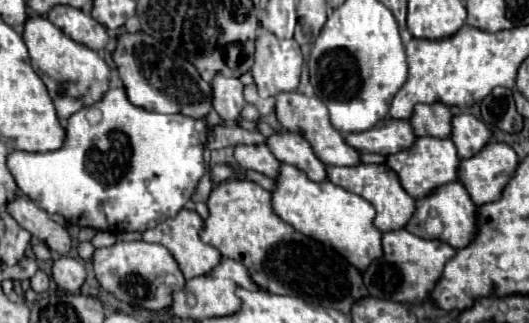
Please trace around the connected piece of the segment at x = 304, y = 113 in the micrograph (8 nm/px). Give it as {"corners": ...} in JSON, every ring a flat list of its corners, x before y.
{"corners":[[283,92,283,94,275,96,275,100,277,100,275,114,277,114,279,124,291,132,301,134,311,144,311,148,315,148,315,156,319,156,319,160,323,160,323,164,333,164,333,166,359,164,359,152,355,148,347,146,343,140,343,134,331,126,327,106,317,96,309,98,299,92]]}

